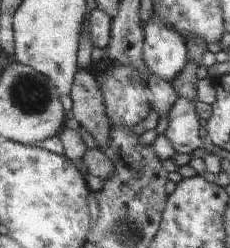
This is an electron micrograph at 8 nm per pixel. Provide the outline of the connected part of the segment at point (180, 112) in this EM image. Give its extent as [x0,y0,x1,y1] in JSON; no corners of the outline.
[165,97,205,155]

